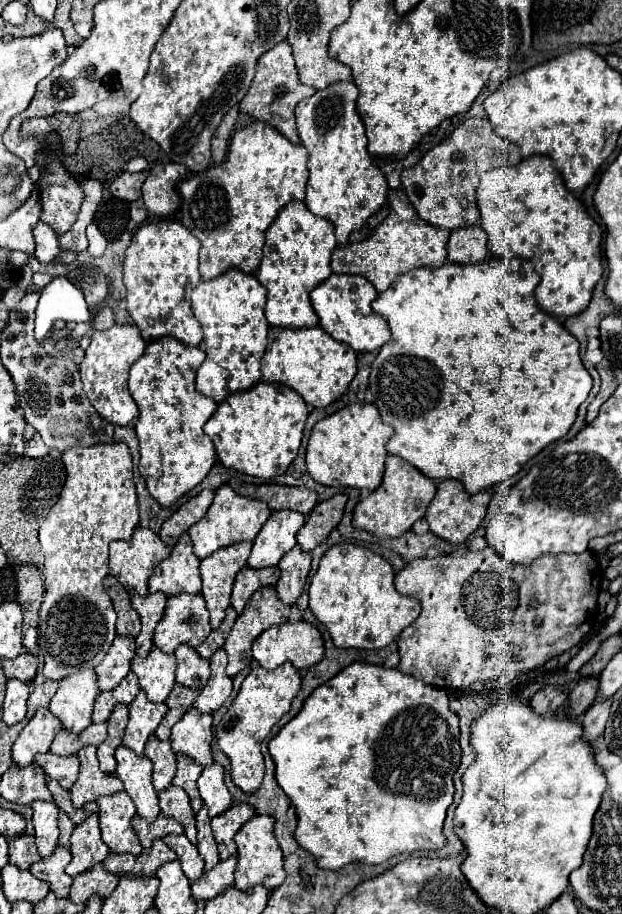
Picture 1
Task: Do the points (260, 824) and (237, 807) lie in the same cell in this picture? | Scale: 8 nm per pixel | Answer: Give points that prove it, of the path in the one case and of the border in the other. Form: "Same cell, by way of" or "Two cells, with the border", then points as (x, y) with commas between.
Two cells, with the border (237, 857), (234, 836), (250, 818), (255, 816), (255, 813)

